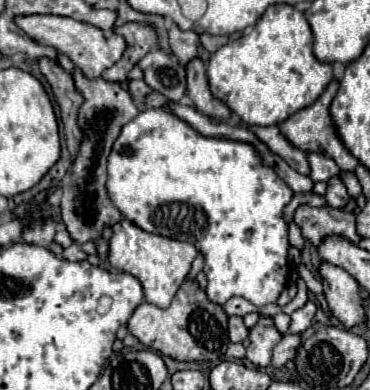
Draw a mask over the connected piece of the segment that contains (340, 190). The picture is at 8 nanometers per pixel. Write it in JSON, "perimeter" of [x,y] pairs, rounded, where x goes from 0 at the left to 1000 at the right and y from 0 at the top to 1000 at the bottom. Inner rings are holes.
{"perimeter":[[[919,449],[886,459],[886,485],[881,485],[881,500],[876,500],[881,521],[892,531],[930,531],[941,521],[941,495],[935,495],[935,474],[930,464],[919,459]]]}

